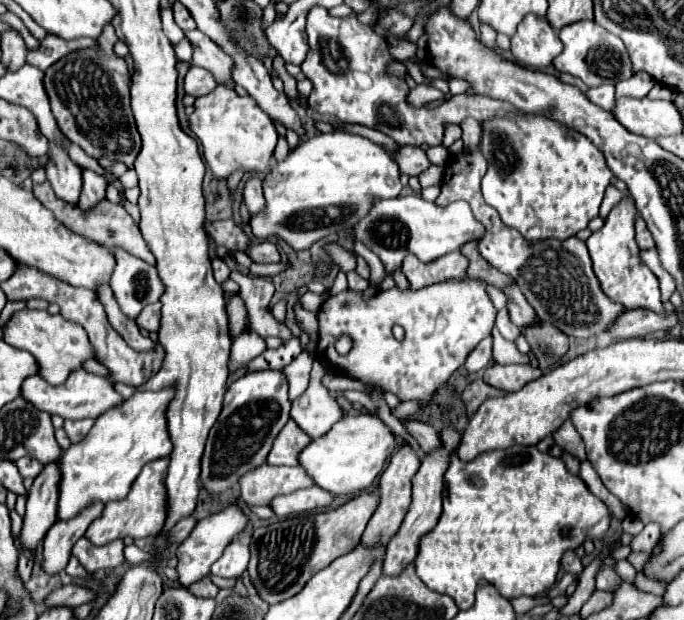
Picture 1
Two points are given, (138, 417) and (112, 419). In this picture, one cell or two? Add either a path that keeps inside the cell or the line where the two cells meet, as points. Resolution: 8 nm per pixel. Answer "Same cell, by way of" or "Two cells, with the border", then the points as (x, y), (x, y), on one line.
Same cell, by way of (128, 430)

